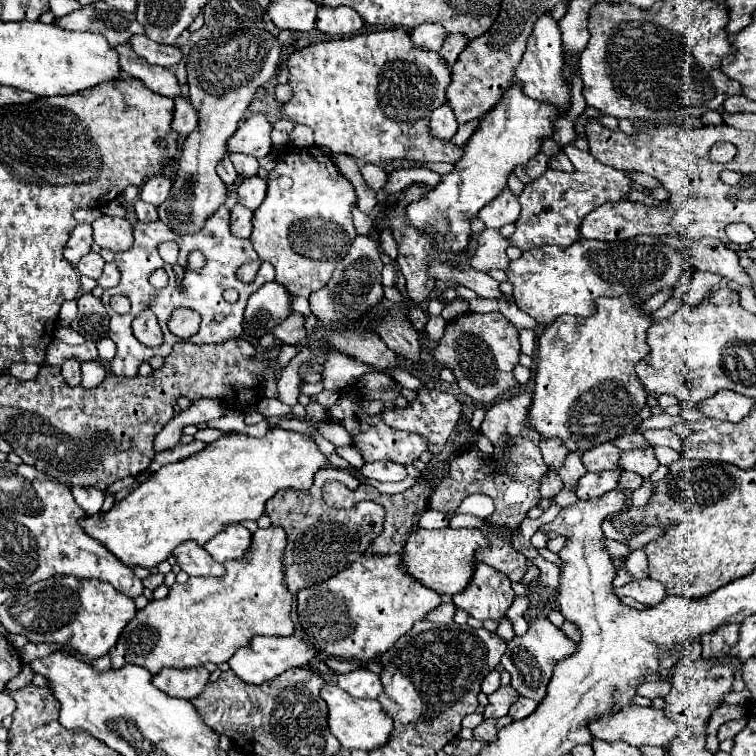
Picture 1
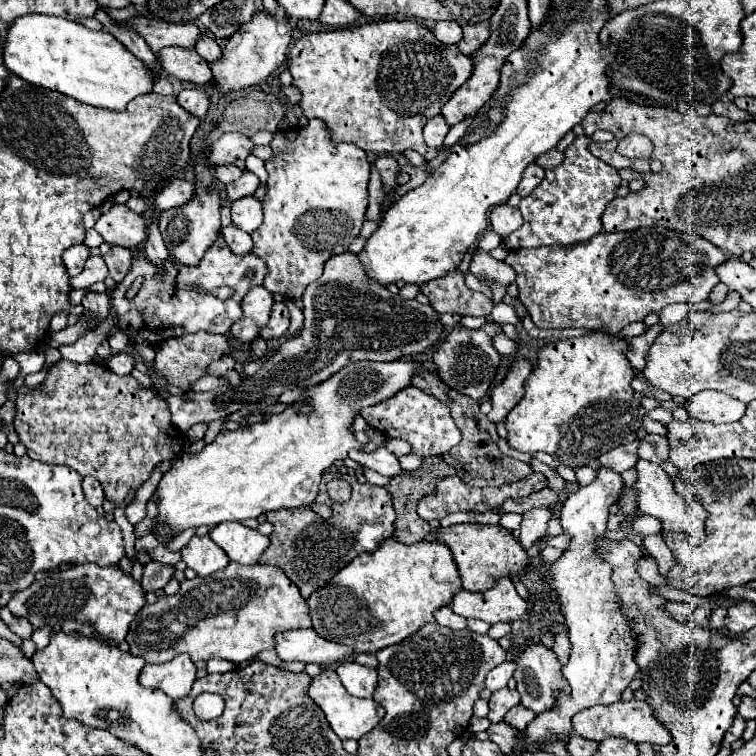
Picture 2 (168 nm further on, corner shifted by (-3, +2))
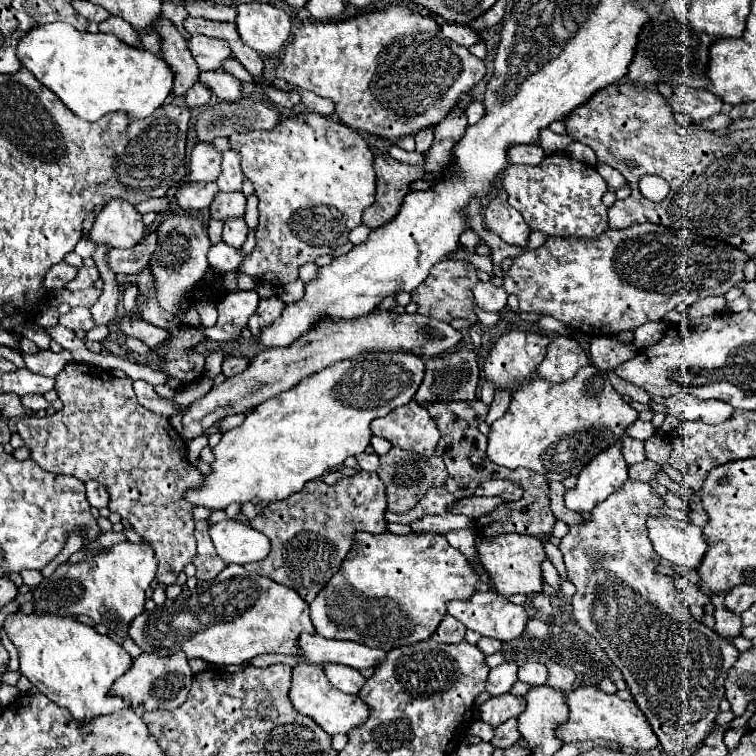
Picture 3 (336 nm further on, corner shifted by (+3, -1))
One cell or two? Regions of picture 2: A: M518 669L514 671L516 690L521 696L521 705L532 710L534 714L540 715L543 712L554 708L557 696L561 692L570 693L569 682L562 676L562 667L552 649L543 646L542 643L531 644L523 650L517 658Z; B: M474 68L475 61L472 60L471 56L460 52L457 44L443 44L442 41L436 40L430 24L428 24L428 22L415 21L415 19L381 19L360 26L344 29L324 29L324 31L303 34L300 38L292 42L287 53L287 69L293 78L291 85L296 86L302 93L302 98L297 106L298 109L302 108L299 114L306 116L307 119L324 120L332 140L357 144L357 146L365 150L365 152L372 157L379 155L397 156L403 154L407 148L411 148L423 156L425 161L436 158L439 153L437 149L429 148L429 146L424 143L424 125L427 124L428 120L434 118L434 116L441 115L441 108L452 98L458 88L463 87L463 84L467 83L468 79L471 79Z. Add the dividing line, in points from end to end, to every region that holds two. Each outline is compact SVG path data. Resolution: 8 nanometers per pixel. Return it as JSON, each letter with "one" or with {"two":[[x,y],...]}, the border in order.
{"A":"one","B":"one"}

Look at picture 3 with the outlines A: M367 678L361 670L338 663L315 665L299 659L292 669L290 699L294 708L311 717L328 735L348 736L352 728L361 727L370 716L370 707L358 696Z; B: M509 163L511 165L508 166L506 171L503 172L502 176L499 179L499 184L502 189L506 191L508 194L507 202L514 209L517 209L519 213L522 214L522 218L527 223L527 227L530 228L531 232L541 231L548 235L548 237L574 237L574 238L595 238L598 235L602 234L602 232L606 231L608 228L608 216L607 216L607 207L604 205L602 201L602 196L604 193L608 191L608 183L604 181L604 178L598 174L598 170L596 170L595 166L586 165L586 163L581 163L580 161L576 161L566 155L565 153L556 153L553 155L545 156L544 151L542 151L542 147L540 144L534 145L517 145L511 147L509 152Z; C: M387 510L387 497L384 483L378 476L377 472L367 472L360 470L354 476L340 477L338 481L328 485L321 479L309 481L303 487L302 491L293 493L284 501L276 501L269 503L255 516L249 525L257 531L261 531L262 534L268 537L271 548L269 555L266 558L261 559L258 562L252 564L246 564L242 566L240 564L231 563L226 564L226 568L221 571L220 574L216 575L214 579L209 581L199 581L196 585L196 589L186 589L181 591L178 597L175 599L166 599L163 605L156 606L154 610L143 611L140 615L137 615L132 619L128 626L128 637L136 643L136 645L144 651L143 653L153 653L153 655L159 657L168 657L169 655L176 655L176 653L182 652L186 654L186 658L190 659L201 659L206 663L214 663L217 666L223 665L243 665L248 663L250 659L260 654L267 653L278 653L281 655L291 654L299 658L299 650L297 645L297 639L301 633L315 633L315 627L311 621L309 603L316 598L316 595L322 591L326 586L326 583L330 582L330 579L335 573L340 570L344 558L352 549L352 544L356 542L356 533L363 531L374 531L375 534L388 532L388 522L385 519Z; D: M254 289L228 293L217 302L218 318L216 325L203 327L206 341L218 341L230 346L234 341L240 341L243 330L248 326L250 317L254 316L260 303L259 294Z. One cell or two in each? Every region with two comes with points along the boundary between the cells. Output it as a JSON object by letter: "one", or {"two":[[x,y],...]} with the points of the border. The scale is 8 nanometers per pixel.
{"A":{"two":[[322,666],[327,680],[332,685],[342,692],[357,694]]},"B":{"two":[[545,156],[535,165],[511,164]]},"C":{"two":[[244,568],[289,586],[308,604]]},"D":"one"}

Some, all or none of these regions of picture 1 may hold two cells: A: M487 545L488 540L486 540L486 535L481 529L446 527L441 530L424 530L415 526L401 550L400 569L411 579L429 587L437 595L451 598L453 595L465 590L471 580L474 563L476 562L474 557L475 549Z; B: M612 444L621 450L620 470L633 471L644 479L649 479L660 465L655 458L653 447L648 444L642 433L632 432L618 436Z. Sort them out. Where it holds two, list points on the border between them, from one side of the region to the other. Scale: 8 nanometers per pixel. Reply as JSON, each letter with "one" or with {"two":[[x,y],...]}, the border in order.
{"A":"one","B":{"two":[[649,446],[635,448],[621,451]]}}

